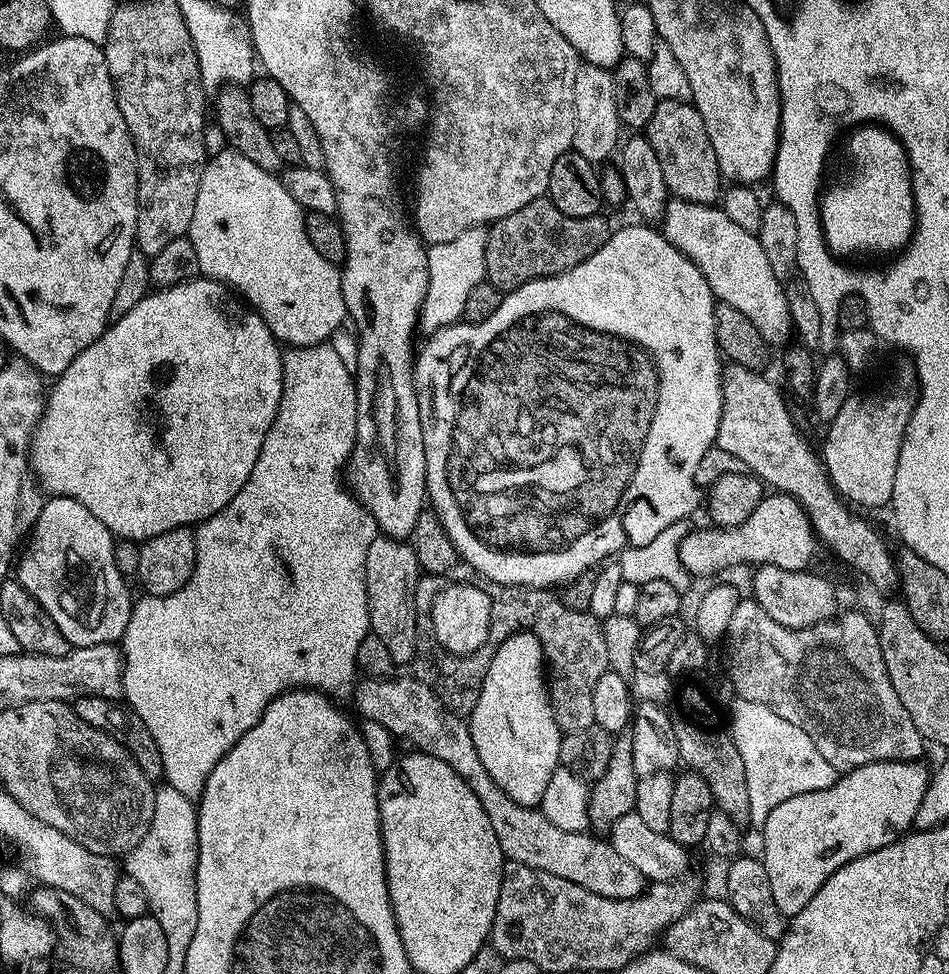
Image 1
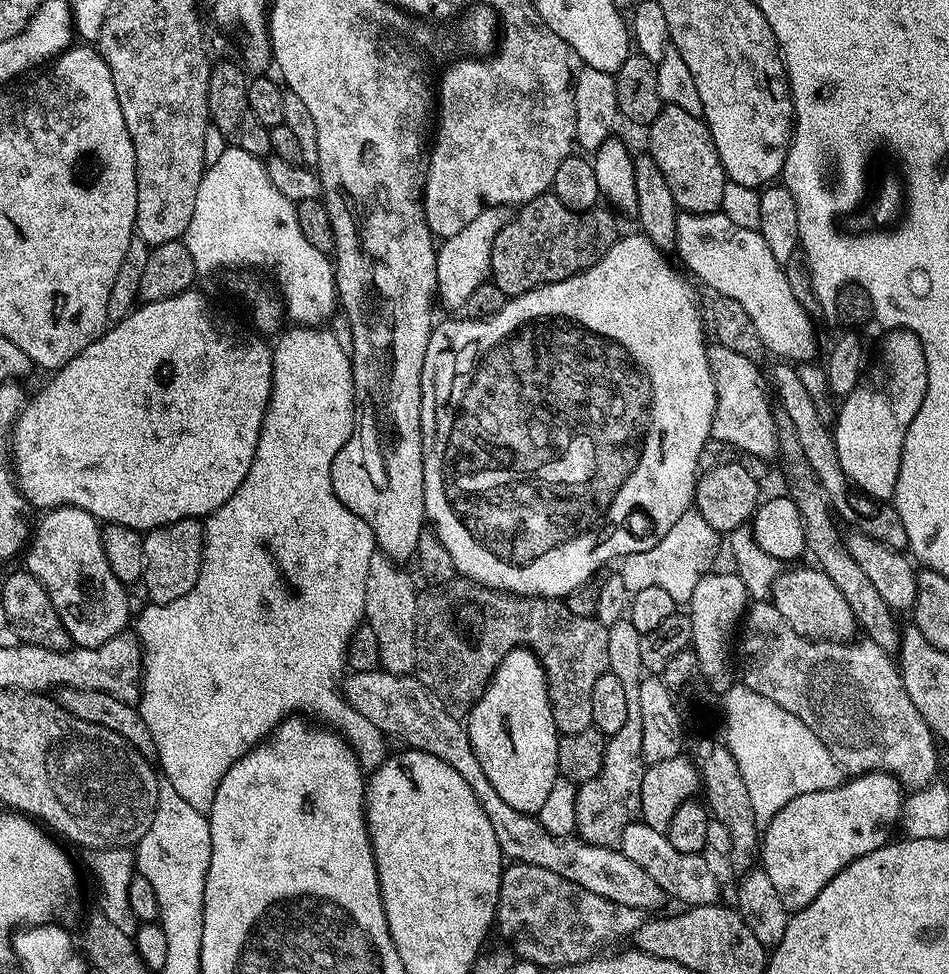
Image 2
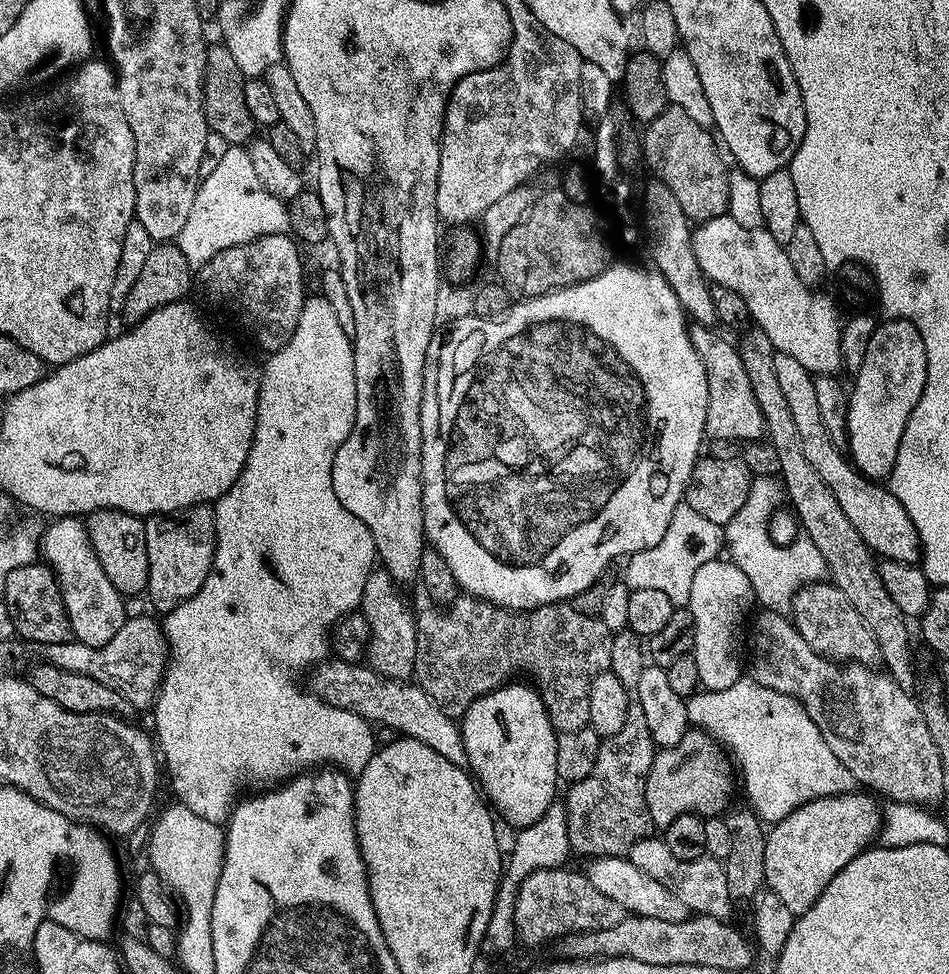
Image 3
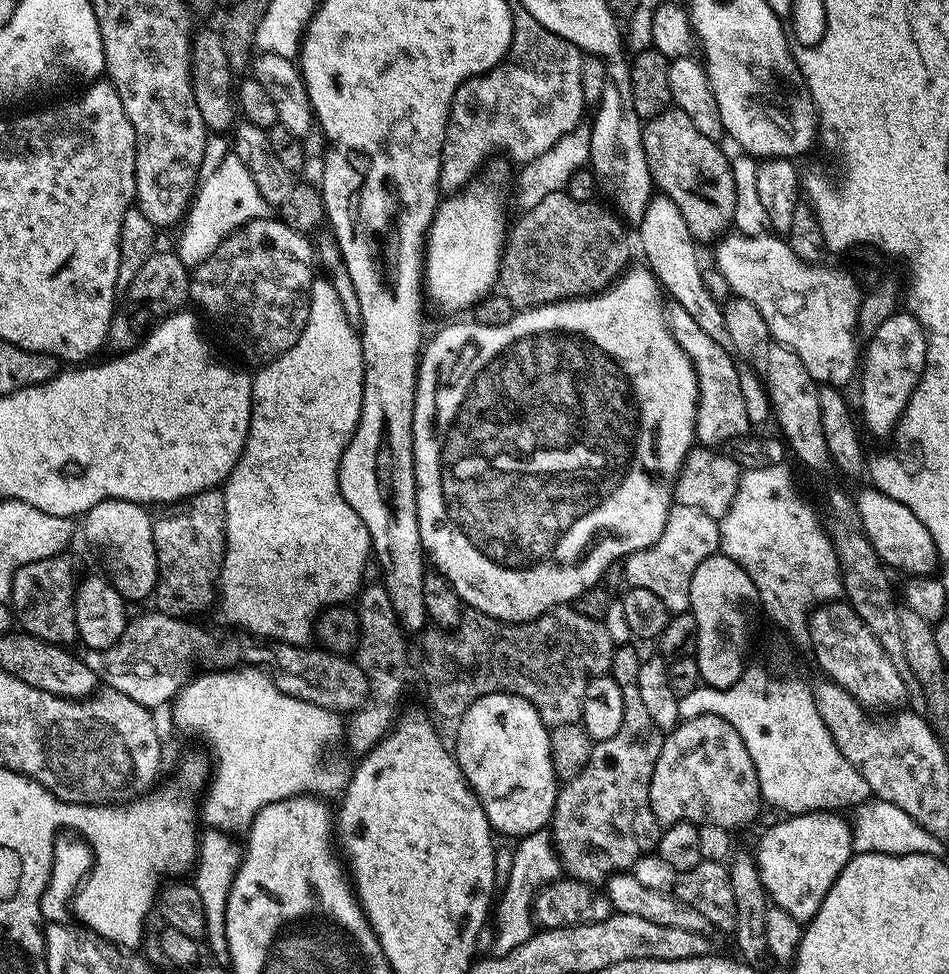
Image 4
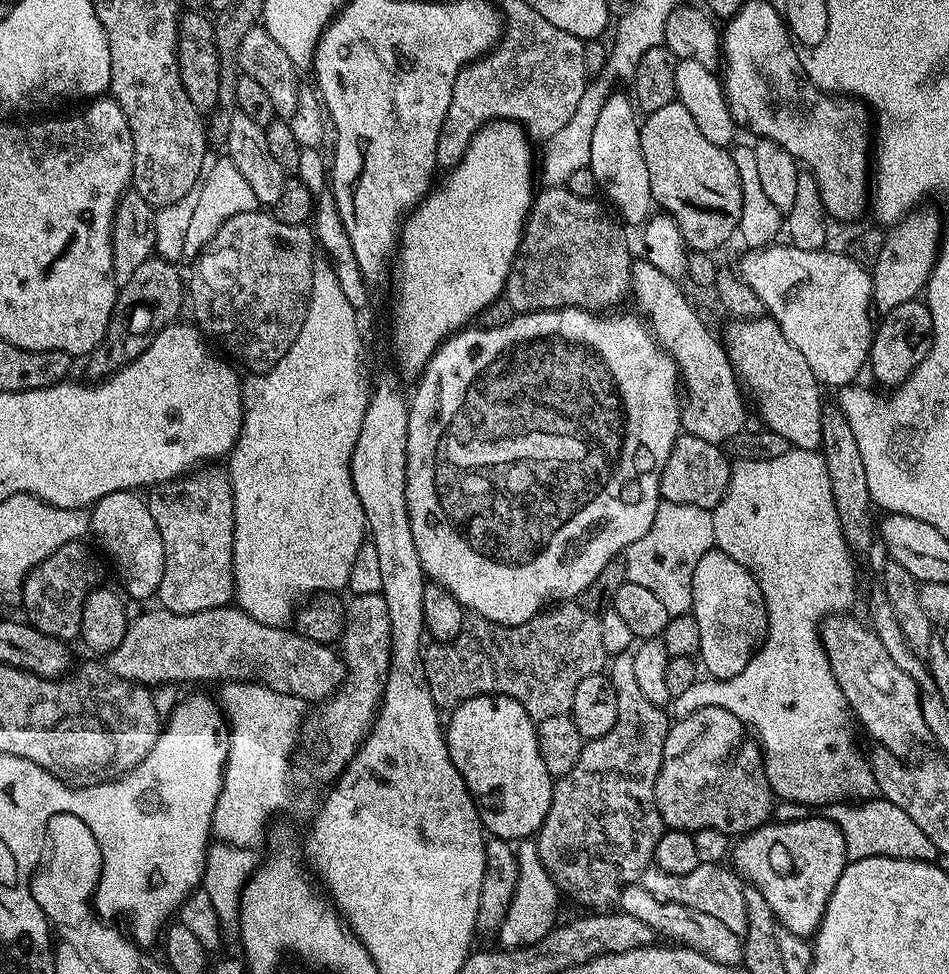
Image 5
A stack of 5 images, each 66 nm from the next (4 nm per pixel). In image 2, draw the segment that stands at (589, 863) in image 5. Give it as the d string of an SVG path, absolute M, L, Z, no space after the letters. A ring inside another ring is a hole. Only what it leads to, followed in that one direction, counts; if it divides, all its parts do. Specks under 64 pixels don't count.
M626 618L620 620L620 628L612 634L612 648L606 649L608 655L608 671L622 682L622 690L626 690L626 722L622 730L607 737L602 758L602 770L594 778L576 789L576 830L575 835L594 846L616 848L622 838L622 830L626 826L637 823L642 802L642 778L645 762L642 754L642 710L638 706L638 690L646 673L642 666L642 650L640 649L641 632L635 630Z

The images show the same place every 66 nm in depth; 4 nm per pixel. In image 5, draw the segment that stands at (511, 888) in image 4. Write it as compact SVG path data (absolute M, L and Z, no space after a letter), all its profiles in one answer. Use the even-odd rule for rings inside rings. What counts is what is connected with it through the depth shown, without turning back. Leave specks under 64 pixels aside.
M531 839L521 840L515 851L518 882L514 890L514 898L510 902L510 910L506 910L506 918L498 933L500 948L534 946L534 942L542 942L542 938L549 936L558 924L556 911L560 908L562 892L552 880L546 866L542 864L542 858L535 843Z

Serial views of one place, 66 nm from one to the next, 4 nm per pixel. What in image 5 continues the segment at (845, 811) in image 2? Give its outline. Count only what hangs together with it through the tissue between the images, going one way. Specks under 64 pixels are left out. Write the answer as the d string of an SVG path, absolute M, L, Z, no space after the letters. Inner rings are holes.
M815 814L802 820L769 822L739 837L731 849L730 860L735 871L770 902L777 921L787 931L805 938L815 937L830 894L834 894L842 870L850 862L842 830L823 815Z

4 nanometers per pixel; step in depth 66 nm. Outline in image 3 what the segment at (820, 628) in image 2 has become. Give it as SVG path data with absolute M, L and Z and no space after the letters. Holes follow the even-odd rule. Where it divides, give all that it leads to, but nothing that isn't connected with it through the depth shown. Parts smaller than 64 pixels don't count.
M817 582L799 588L796 597L792 599L790 619L795 624L798 634L806 638L806 646L814 650L819 656L826 656L837 662L863 664L872 666L877 663L880 651L878 642L874 642L874 634L862 622L858 610L850 603L850 598L838 590L838 586L831 582Z

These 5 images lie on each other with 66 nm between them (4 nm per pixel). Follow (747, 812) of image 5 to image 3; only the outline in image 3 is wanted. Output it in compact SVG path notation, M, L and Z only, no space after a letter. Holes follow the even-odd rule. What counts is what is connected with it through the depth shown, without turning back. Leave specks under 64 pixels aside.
M689 730L682 742L678 742L678 746L659 749L650 766L650 774L646 778L646 810L652 819L652 828L668 828L670 822L674 822L674 818L682 814L694 814L705 818L719 817L729 811L732 791L735 788L738 788L738 780L734 775L734 764L729 753L709 733L703 730Z

